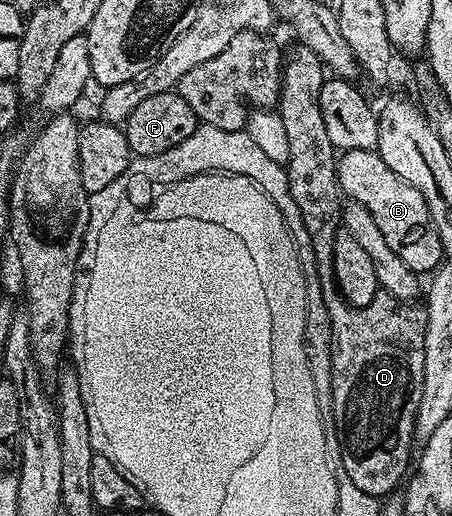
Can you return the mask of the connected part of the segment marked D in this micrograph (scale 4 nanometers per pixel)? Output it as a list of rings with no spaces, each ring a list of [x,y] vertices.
[[[300,43],[294,44],[294,46],[294,49],[291,50],[290,53],[286,52],[283,57],[279,112],[285,124],[287,139],[291,146],[291,155],[289,156],[289,164],[287,166],[289,182],[291,183],[291,199],[295,199],[295,207],[299,207],[299,211],[303,215],[303,227],[307,227],[307,235],[311,238],[311,251],[315,251],[315,267],[319,275],[319,287],[323,291],[323,299],[327,303],[327,311],[331,315],[331,327],[333,328],[331,395],[333,396],[333,414],[335,415],[335,423],[337,424],[337,435],[341,439],[341,462],[347,471],[347,475],[351,475],[351,483],[355,483],[355,487],[359,487],[359,491],[367,491],[367,495],[371,495],[378,499],[384,499],[398,488],[397,484],[399,484],[401,480],[401,484],[406,480],[407,474],[411,469],[411,461],[409,465],[409,448],[415,445],[413,428],[415,427],[417,412],[419,411],[419,401],[423,395],[425,314],[418,306],[416,309],[416,304],[410,303],[408,300],[401,300],[397,297],[393,297],[391,294],[384,291],[378,291],[375,295],[375,299],[371,299],[371,303],[367,303],[367,307],[359,307],[357,309],[354,305],[348,305],[337,291],[337,280],[333,275],[333,248],[335,247],[337,234],[342,228],[343,194],[341,192],[341,184],[337,182],[339,153],[338,150],[334,149],[331,138],[327,135],[327,126],[323,124],[323,111],[319,111],[319,91],[323,87],[325,80],[327,80],[327,70],[323,62],[319,59],[319,55],[315,55],[315,51],[311,51],[311,47],[307,47]]]

